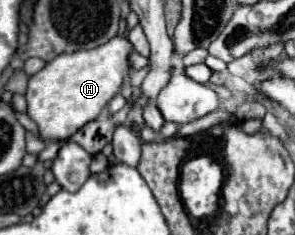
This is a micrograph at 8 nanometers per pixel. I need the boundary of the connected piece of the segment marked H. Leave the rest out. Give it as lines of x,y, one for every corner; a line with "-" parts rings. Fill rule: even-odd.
115,36
97,48
61,54
33,74
27,84
25,100
27,116
37,124
39,136
43,140
69,140
87,122
95,120
129,76
131,68
127,58
131,52
131,42
123,36

